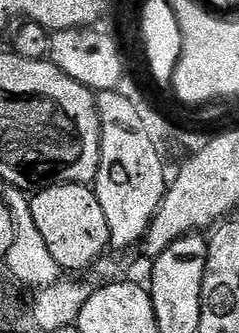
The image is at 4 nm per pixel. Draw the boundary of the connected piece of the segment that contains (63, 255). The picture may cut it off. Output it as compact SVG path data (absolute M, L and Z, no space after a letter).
M89 185L44 186L30 198L30 207L32 220L36 220L36 229L44 244L48 244L48 252L52 252L56 264L60 264L63 271L89 271L111 249L104 208L100 208L100 200L96 200Z

